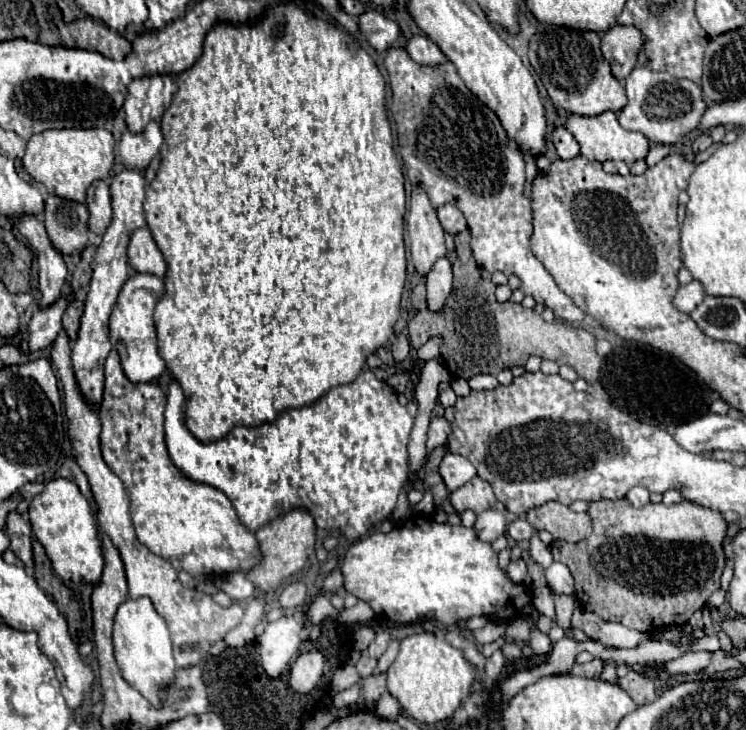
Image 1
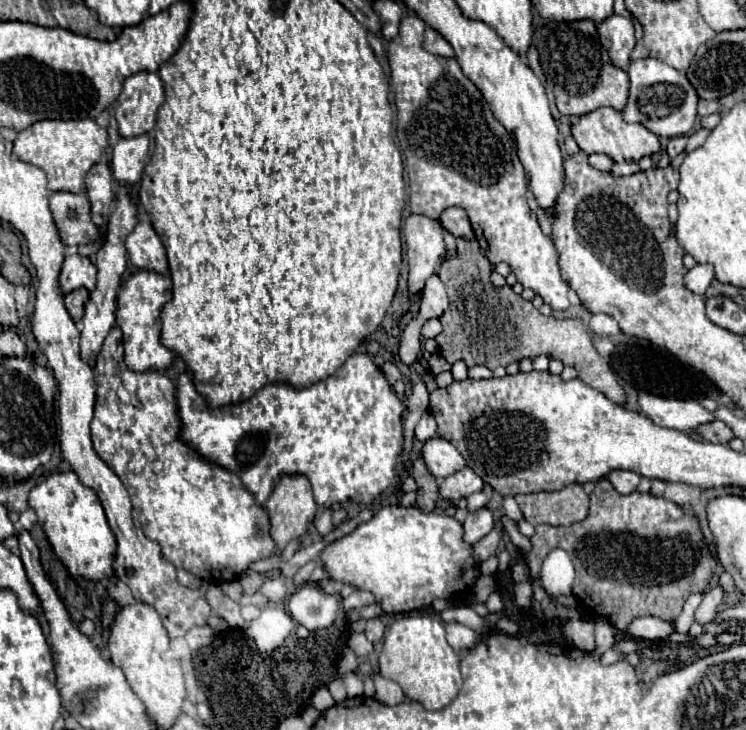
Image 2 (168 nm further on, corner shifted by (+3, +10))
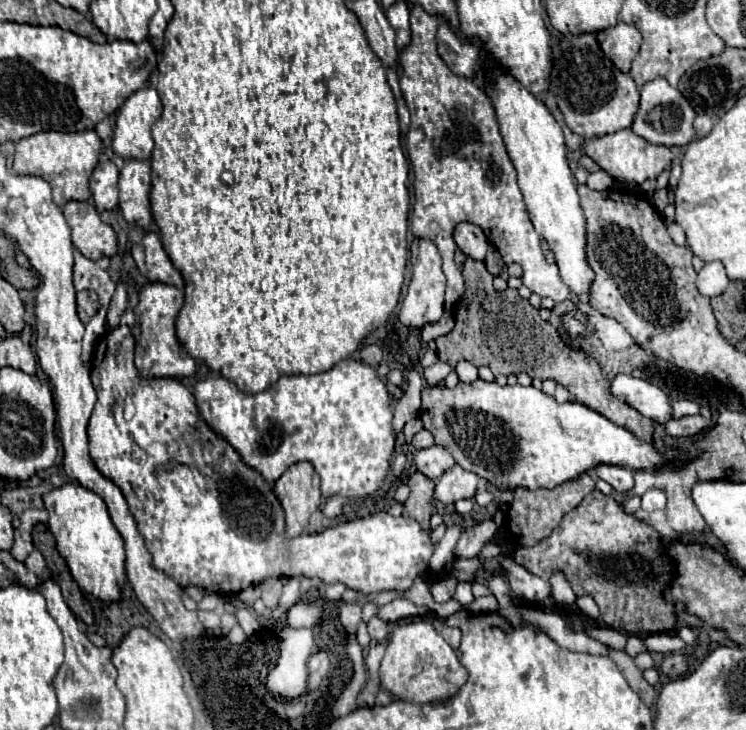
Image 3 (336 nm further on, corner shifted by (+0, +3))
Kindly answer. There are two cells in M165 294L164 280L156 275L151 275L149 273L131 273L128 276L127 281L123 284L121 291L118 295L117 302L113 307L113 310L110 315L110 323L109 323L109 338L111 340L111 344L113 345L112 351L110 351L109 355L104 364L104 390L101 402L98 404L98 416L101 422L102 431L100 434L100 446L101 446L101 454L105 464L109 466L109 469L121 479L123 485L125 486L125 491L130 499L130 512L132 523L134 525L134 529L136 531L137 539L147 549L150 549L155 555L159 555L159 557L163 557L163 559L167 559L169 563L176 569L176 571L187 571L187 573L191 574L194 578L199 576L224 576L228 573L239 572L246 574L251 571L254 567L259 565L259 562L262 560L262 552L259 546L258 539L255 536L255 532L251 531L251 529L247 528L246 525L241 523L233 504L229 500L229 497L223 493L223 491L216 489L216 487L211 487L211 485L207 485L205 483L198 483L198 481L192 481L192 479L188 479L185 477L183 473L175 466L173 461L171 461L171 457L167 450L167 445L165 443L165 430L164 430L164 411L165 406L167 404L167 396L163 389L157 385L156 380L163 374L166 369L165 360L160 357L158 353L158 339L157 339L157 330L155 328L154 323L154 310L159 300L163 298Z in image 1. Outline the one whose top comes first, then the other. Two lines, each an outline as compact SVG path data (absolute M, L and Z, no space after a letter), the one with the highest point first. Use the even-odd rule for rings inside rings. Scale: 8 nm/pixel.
M131 273L123 284L110 315L109 338L120 356L123 372L133 383L154 382L166 369L158 353L154 310L165 294L164 280L149 273Z
M112 348L104 364L104 390L101 402L98 404L98 416L101 422L102 431L100 434L100 446L101 454L105 464L109 466L109 469L121 479L123 485L125 486L125 491L130 499L130 512L132 523L136 531L137 539L147 549L150 549L155 555L167 559L169 563L176 569L176 571L187 571L194 578L199 576L224 576L228 573L239 572L246 574L251 571L254 567L259 565L262 560L262 552L259 546L258 539L255 536L255 532L247 528L246 525L241 523L233 504L229 500L229 497L223 493L223 491L216 489L216 487L211 487L205 483L198 483L198 481L192 481L185 477L183 473L175 466L167 450L167 445L165 443L165 430L164 430L164 411L167 404L167 396L163 389L157 385L156 381L147 383L133 383L127 379L125 373L123 372L122 365L120 363L120 356L115 348Z

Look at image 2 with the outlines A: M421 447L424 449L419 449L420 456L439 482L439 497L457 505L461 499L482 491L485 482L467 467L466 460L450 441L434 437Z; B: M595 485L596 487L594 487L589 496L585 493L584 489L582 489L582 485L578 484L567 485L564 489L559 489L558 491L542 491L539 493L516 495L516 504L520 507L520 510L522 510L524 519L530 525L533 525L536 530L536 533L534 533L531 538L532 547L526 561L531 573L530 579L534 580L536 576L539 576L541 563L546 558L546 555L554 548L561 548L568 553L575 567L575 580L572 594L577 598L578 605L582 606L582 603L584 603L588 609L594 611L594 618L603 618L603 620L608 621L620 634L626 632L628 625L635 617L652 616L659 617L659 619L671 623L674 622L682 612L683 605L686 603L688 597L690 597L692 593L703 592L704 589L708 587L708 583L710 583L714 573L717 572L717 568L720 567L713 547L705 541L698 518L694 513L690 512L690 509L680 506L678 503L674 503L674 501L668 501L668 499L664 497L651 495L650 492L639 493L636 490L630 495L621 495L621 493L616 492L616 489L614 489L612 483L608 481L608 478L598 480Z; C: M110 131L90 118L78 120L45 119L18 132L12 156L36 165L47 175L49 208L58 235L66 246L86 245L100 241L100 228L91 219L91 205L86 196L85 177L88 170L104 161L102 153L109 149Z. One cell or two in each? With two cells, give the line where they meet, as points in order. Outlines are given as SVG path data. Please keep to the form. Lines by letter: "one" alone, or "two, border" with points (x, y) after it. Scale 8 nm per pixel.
A: two, border (466, 467), (464, 466), (438, 481)
B: two, border (589, 496), (587, 514), (582, 520), (567, 526), (541, 523), (534, 527)
C: two, border (85, 192), (52, 191), (50, 193)

